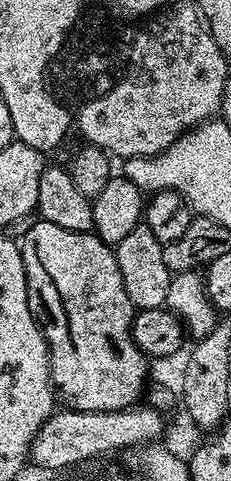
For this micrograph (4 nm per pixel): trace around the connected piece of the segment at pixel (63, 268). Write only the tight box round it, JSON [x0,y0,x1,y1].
[20,219,148,412]

